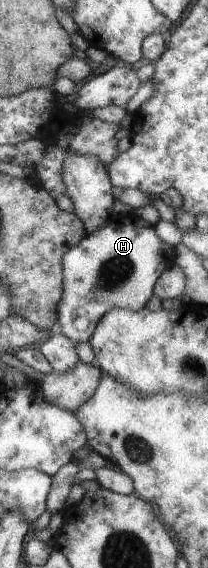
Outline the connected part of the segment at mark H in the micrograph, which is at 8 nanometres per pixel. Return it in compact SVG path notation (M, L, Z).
M134 212L125 215L113 215L101 229L93 233L85 233L77 245L67 249L61 257L63 283L61 283L61 299L56 305L56 331L63 334L73 343L89 341L99 318L109 309L141 309L151 295L154 283L167 267L173 265L174 246L161 241L150 226L136 216Z

